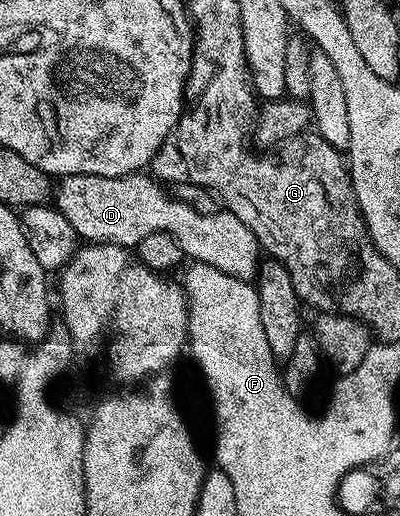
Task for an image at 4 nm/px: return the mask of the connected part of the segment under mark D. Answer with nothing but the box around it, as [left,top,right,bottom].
[53,172,261,282]

